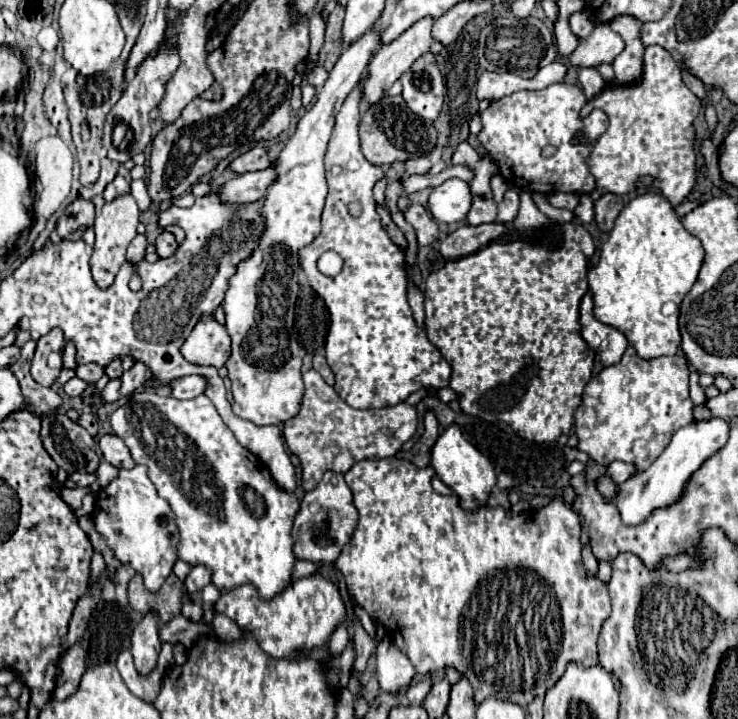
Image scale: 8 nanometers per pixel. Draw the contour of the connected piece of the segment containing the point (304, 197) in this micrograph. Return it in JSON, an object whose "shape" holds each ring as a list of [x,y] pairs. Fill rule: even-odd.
{"shape":[[[375,25],[357,43],[349,45],[325,85],[321,87],[313,107],[301,117],[295,135],[289,139],[277,159],[277,181],[267,189],[261,213],[265,215],[265,237],[257,245],[257,253],[237,269],[225,293],[225,327],[231,337],[231,357],[225,363],[231,379],[233,413],[255,425],[279,425],[293,419],[301,409],[303,379],[301,357],[305,351],[291,337],[295,319],[295,301],[299,293],[299,261],[297,251],[309,245],[321,233],[321,211],[327,195],[325,153],[333,135],[337,113],[353,85],[367,69],[381,27]]]}

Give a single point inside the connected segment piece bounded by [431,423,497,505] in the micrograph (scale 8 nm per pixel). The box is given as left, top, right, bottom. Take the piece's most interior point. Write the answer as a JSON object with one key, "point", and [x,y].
{"point":[468,472]}

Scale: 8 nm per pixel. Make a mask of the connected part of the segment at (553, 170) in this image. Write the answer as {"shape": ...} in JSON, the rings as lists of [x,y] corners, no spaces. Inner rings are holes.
{"shape":[[[553,83],[541,91],[521,91],[493,101],[481,113],[483,129],[477,137],[509,183],[529,189],[531,193],[595,191],[595,177],[587,159],[593,143],[606,131],[609,121],[599,109],[582,119],[579,111],[583,107],[583,99],[579,97],[583,95],[583,90],[575,84]],[[569,99],[573,101],[571,107]],[[579,133],[586,141],[572,145],[572,139]]]}

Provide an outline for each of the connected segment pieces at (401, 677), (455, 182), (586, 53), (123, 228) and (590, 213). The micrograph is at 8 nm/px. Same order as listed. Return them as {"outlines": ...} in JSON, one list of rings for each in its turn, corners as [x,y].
{"outlines":[[[[383,639],[377,647],[377,679],[383,691],[403,691],[415,675],[415,667],[391,639]]],[[[447,179],[429,195],[429,211],[437,221],[463,221],[471,205],[469,185],[461,179]]],[[[597,25],[595,31],[589,37],[585,37],[569,55],[569,65],[573,69],[597,69],[601,63],[613,63],[613,59],[623,51],[623,47],[625,43],[619,33],[615,33],[609,25]]],[[[125,193],[109,203],[103,205],[103,209],[97,213],[95,219],[95,251],[91,257],[91,271],[93,271],[93,279],[97,281],[99,287],[109,287],[119,271],[119,267],[127,261],[125,259],[125,249],[127,245],[133,241],[133,237],[137,235],[137,223],[139,223],[139,209],[137,203],[133,199],[131,193]]],[[[581,195],[579,205],[575,207],[575,215],[581,223],[589,225],[595,219],[595,211],[593,211],[593,199],[589,195]]]]}

